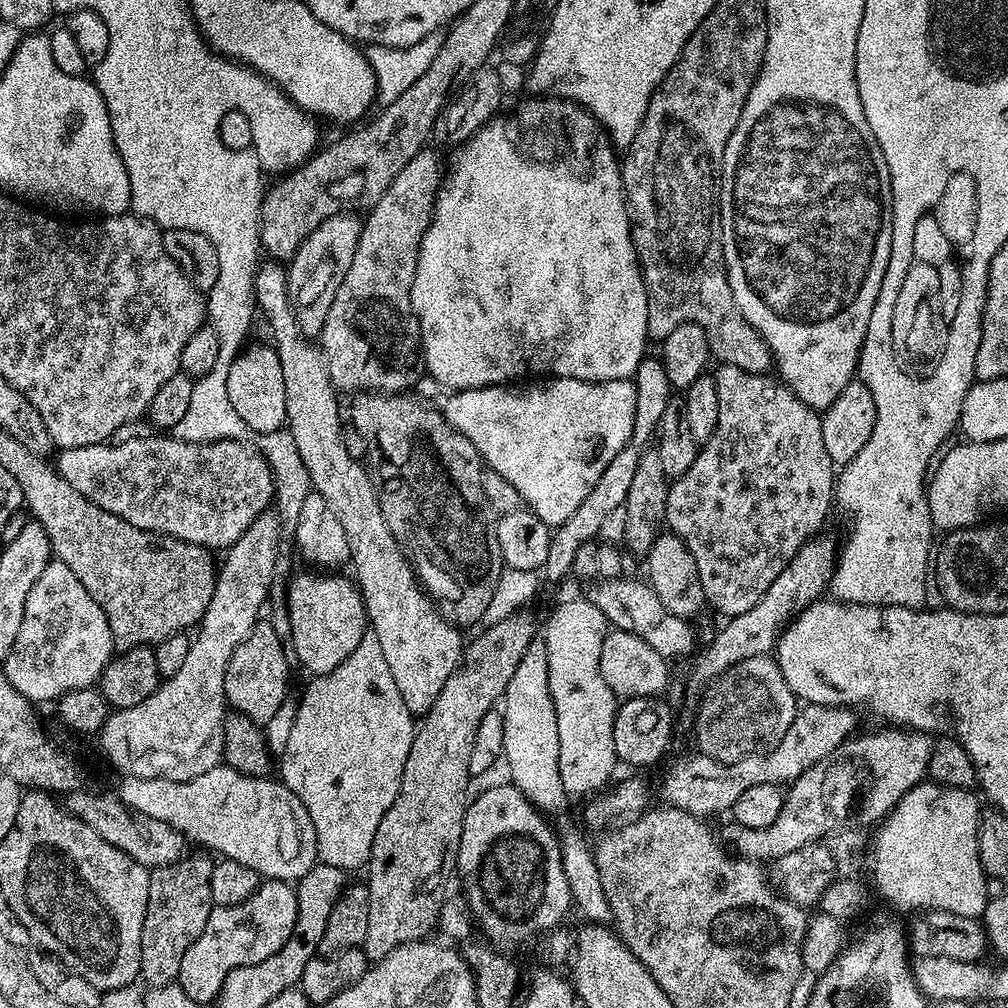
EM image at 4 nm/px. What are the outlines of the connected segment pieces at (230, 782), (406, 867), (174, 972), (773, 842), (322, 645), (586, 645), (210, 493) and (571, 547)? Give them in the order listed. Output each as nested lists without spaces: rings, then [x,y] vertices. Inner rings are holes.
[[[227,764],[216,765],[205,774],[182,782],[158,778],[139,780],[136,776],[124,776],[121,779],[118,799],[150,818],[158,818],[158,822],[174,826],[184,835],[185,841],[194,841],[210,848],[208,850],[213,853],[218,852],[217,855],[227,860],[241,862],[262,878],[295,882],[317,863],[317,835],[301,799],[283,781],[270,779],[268,776],[248,776]]]
[[[521,610],[513,614],[510,618],[506,618],[497,624],[489,624],[483,630],[481,636],[476,636],[472,641],[467,641],[466,647],[463,649],[460,664],[454,670],[454,674],[450,674],[450,678],[446,678],[446,686],[442,686],[442,690],[438,693],[438,698],[434,698],[434,706],[430,706],[430,710],[424,713],[419,721],[416,729],[416,737],[410,746],[410,754],[406,754],[406,766],[402,770],[402,782],[398,794],[394,798],[394,802],[390,806],[390,810],[386,810],[386,814],[382,814],[382,822],[378,822],[378,834],[374,834],[374,846],[370,850],[370,858],[366,865],[366,883],[368,886],[368,897],[370,898],[370,923],[366,925],[366,938],[364,939],[362,949],[369,961],[375,962],[382,959],[386,954],[390,954],[390,950],[394,950],[403,944],[409,944],[415,940],[422,940],[431,937],[434,929],[440,922],[440,907],[443,906],[446,899],[446,891],[444,892],[444,883],[448,880],[448,875],[456,872],[456,859],[458,858],[458,846],[462,838],[462,822],[464,821],[464,809],[470,803],[470,795],[468,796],[468,783],[470,777],[470,754],[474,754],[474,737],[478,735],[478,725],[482,722],[482,718],[486,718],[486,714],[493,711],[501,703],[503,694],[510,683],[510,678],[514,675],[514,670],[518,667],[518,662],[526,653],[526,648],[531,640],[538,635],[536,624],[532,621],[531,611]]]
[[[185,855],[161,868],[151,869],[148,881],[150,894],[146,902],[146,918],[142,922],[142,958],[139,979],[145,980],[148,988],[175,984],[182,970],[182,957],[194,938],[202,934],[206,918],[210,918],[214,907],[210,894],[210,874],[213,857]]]
[[[888,726],[883,730],[869,736],[853,735],[792,781],[782,810],[770,826],[743,828],[733,823],[727,840],[731,851],[745,860],[774,862],[782,854],[790,854],[790,850],[798,850],[833,832],[883,821],[893,806],[927,777],[934,743],[929,733],[914,732],[907,726]]]
[[[308,571],[312,572],[296,572],[289,579],[287,605],[299,667],[309,668],[309,673],[321,676],[350,658],[351,652],[358,647],[358,642],[362,642],[362,634],[369,623],[360,589],[347,575],[344,577],[336,576],[340,574]]]
[[[572,598],[560,603],[548,620],[548,632],[543,633],[543,638],[548,644],[550,694],[553,696],[554,710],[557,711],[561,782],[566,792],[573,797],[584,796],[587,792],[599,793],[609,783],[607,780],[611,778],[612,771],[618,767],[614,750],[614,718],[618,697],[610,690],[606,678],[602,678],[600,664],[602,646],[609,634],[610,625],[604,614],[586,598]]]
[[[153,434],[144,438],[134,438],[130,442],[122,442],[121,445],[105,442],[95,444],[94,446],[59,449],[55,453],[55,456],[57,456],[56,462],[54,460],[54,468],[59,472],[63,480],[68,482],[70,486],[74,486],[74,490],[78,490],[78,494],[90,498],[90,502],[94,502],[94,506],[102,506],[102,510],[110,510],[110,514],[114,514],[118,518],[130,522],[130,526],[138,526],[147,532],[161,532],[164,536],[173,536],[191,544],[202,545],[209,550],[217,550],[216,548],[227,550],[246,532],[254,518],[267,511],[267,508],[273,503],[275,497],[275,477],[268,465],[268,461],[260,455],[259,451],[252,449],[251,452],[248,447],[250,446],[238,440],[219,440],[216,443],[194,443],[176,440],[171,434]]]
[[[646,356],[634,377],[636,386],[635,398],[635,420],[634,430],[632,431],[632,440],[623,450],[614,456],[610,465],[602,472],[602,477],[598,478],[593,490],[586,496],[582,505],[574,512],[562,525],[559,525],[554,531],[550,544],[547,561],[544,564],[544,576],[552,582],[558,582],[564,577],[569,577],[572,571],[574,555],[581,544],[595,539],[602,528],[602,523],[614,511],[615,508],[623,506],[626,494],[629,493],[630,485],[634,480],[638,462],[640,461],[641,447],[646,446],[650,438],[655,437],[659,429],[659,422],[662,414],[665,413],[668,401],[672,398],[672,387],[666,376],[664,363],[657,357]],[[635,444],[644,444],[636,446]]]

